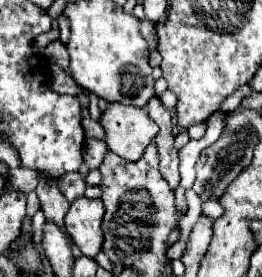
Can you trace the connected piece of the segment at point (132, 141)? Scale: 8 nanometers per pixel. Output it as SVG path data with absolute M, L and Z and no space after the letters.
M108 102L100 124L106 132L108 150L132 162L142 156L154 134L158 134L158 126L150 122L144 108L124 106L120 102Z

